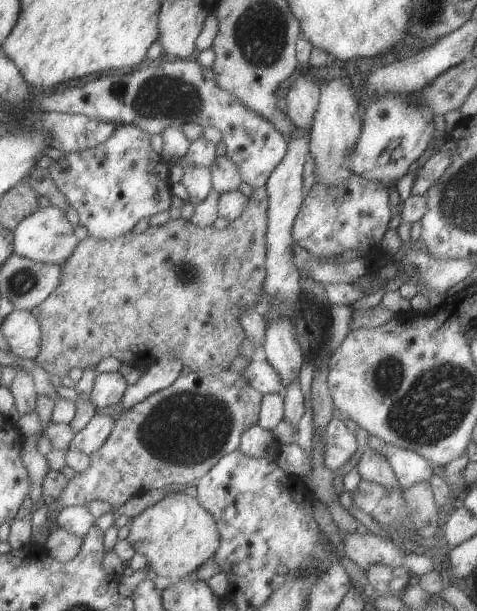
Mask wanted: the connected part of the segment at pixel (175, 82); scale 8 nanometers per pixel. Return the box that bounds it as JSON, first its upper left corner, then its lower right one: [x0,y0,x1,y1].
[34,59,289,189]

